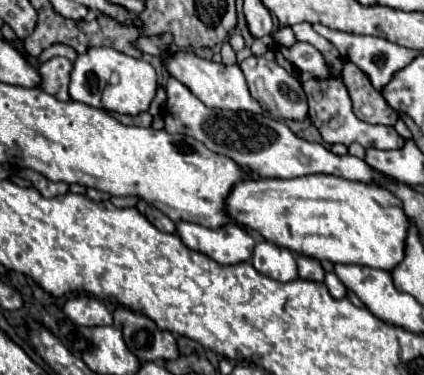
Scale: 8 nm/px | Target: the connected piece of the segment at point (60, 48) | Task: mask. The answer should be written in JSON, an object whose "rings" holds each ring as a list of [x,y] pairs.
{"rings":[[[56,43],[56,45],[52,45],[50,49],[46,49],[40,57],[38,57],[38,65],[42,63],[42,61],[46,61],[46,59],[50,59],[50,57],[56,57],[56,55],[62,55],[62,57],[68,57],[70,61],[74,61],[76,57],[78,57],[78,53],[70,47],[70,45],[64,45],[64,43]]]}

